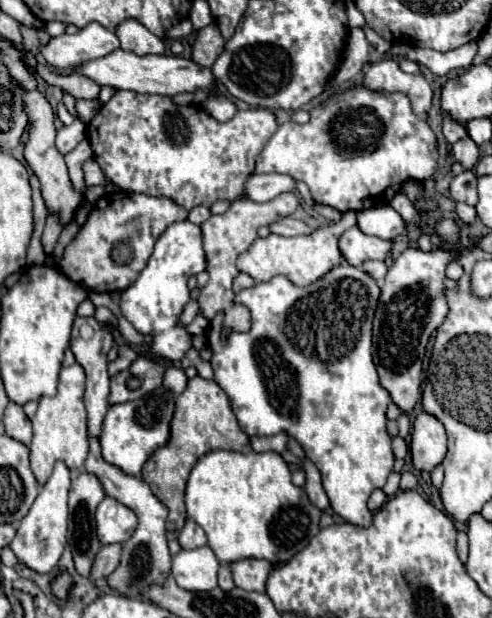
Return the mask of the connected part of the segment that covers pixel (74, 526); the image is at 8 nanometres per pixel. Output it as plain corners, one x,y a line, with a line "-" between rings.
83,471
79,477
73,479
73,485
71,485
71,491
69,491
69,547
71,547
71,553
73,553
75,569
83,577
91,577
93,557
101,549
101,543
97,539
97,531
95,531
95,509
101,503
103,497
105,497
105,493
103,493
97,477

